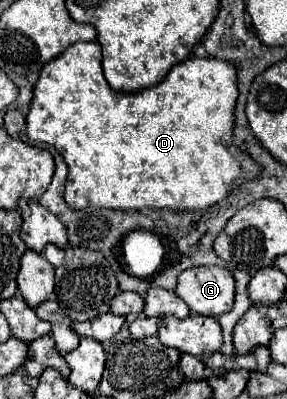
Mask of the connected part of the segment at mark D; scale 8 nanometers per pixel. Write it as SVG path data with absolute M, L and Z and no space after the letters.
M93 41L93 43L73 43L71 47L67 47L59 57L55 57L53 61L49 61L41 73L39 79L33 87L33 101L29 105L29 115L27 115L27 137L31 141L39 141L39 143L49 143L53 145L57 151L65 151L61 153L65 157L65 163L69 167L69 175L67 175L67 183L65 183L65 201L71 209L83 209L83 207L111 207L111 209L173 209L173 211L193 211L193 209L205 209L209 205L215 205L217 201L223 201L227 197L227 193L231 191L231 185L235 187L239 181L243 181L247 175L255 177L255 173L259 171L259 165L255 165L255 161L251 161L243 151L239 151L237 147L231 145L231 131L233 131L233 107L235 107L235 99L237 99L237 77L235 77L235 69L231 63L221 61L221 59L211 59L211 57L189 57L187 61L171 67L171 71L153 87L147 89L139 89L139 91L113 91L105 77L103 77L103 69L101 69L101 47Z

